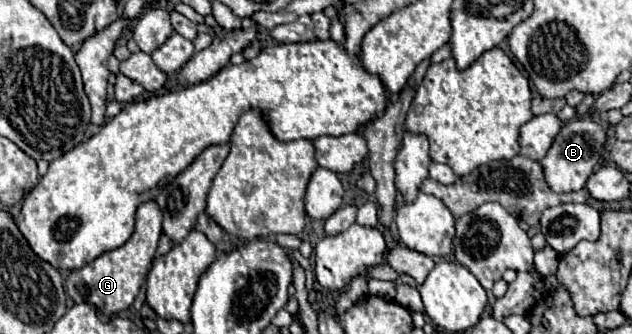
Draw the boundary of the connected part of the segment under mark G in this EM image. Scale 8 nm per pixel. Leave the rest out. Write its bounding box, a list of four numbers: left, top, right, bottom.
[65,201,163,315]

